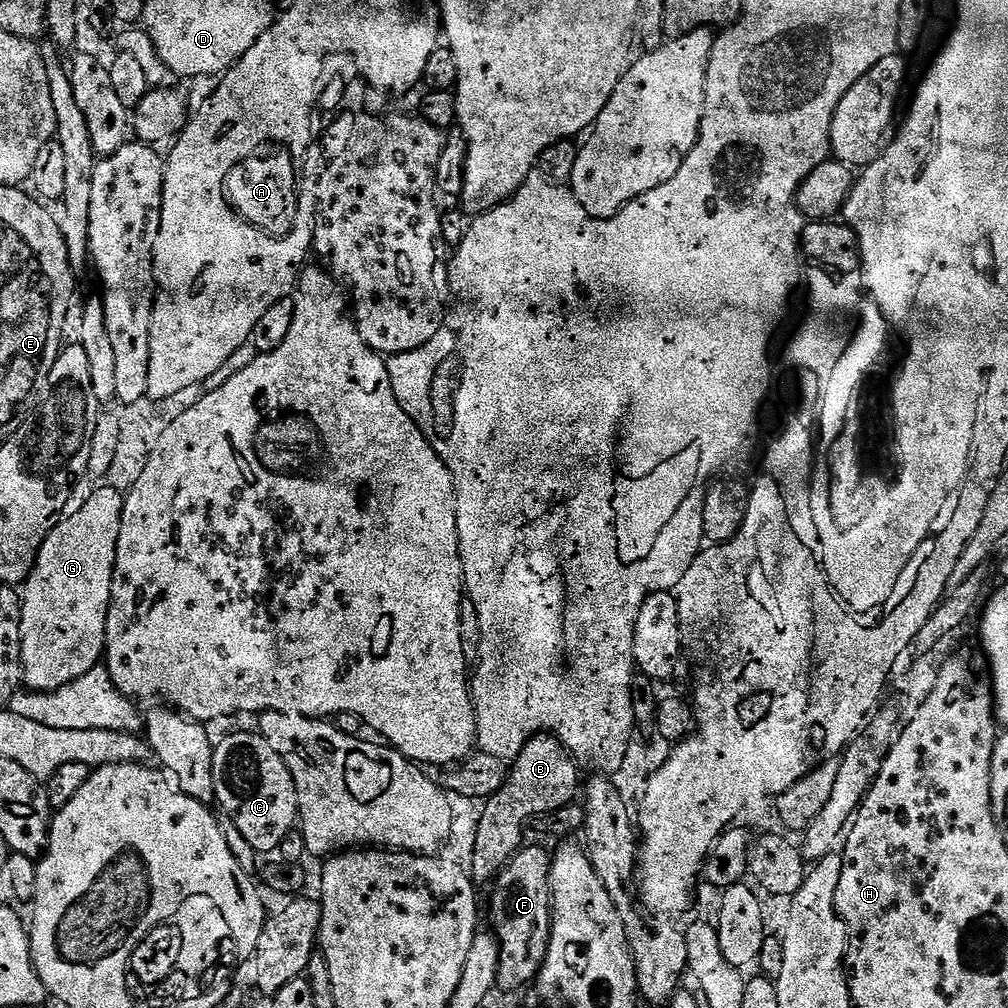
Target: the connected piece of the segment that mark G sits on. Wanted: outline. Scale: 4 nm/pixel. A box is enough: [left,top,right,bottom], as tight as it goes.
[22,488,124,693]

